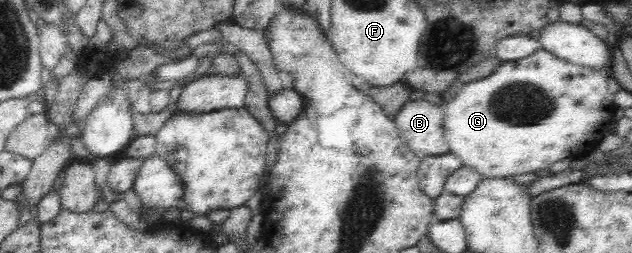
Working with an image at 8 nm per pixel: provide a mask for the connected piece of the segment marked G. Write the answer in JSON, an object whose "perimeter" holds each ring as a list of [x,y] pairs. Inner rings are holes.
{"perimeter":[[[542,48],[526,59],[506,61],[496,67],[492,75],[458,89],[456,97],[442,106],[442,131],[449,152],[461,161],[462,166],[471,167],[483,179],[490,179],[537,173],[550,168],[556,161],[577,157],[583,149],[590,151],[615,121],[614,95],[606,86],[609,75],[610,72],[604,70],[567,63]]]}

